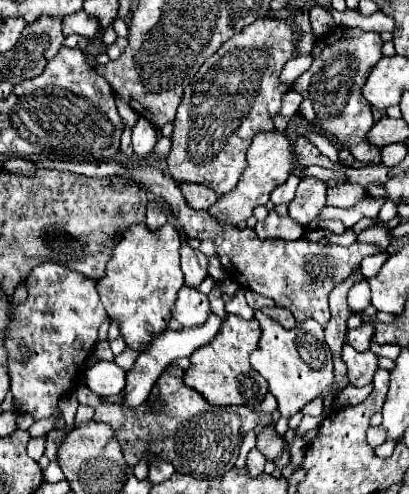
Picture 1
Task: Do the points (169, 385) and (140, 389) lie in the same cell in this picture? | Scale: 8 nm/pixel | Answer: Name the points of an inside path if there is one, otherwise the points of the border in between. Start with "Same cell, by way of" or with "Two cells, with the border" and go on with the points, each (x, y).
Two cells, with the border (157, 383), (158, 378), (162, 375), (162, 372), (164, 372), (164, 370), (166, 370), (166, 368), (168, 368), (168, 366), (171, 366), (172, 364)

